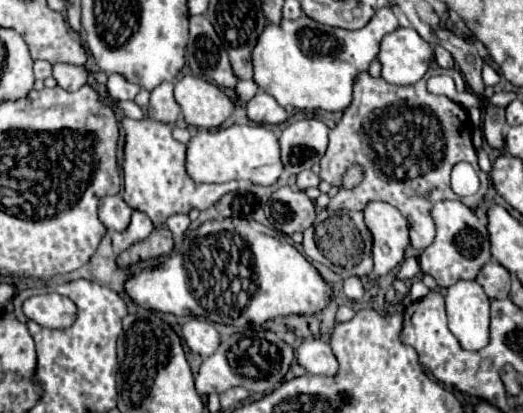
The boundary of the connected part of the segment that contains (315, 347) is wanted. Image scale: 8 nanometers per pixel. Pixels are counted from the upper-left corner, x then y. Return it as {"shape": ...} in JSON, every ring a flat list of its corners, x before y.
{"shape":[[307,339,297,349,297,361,313,375,333,377,339,371,339,361,329,343,321,339]]}

